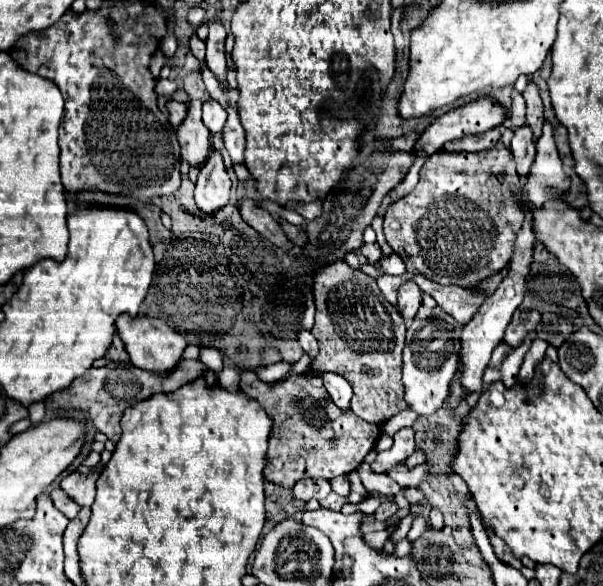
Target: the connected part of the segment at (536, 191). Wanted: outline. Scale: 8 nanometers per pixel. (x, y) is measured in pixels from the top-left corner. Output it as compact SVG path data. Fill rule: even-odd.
M545 122L543 134L537 140L537 158L531 166L525 192L533 206L541 206L555 192L567 190L569 184L571 184L571 178L563 172L563 164L555 148L553 126L551 122Z

